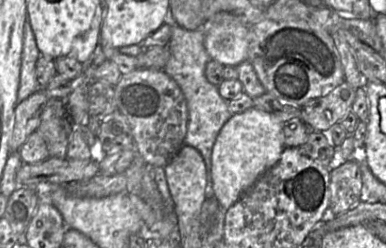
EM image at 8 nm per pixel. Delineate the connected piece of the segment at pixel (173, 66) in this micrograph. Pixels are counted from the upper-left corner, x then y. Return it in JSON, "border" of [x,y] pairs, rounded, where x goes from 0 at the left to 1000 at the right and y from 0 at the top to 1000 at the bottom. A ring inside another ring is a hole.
{"border":[[[453,93],[435,177],[440,230],[425,286],[461,335],[482,399],[490,484],[477,585],[508,597],[526,629],[536,690],[539,802],[547,802],[552,798],[547,718],[552,589],[573,516],[604,460],[591,440],[591,407],[567,379],[565,347],[544,335],[534,315],[531,270],[547,234],[531,194],[528,161],[531,109],[484,121]]]}

